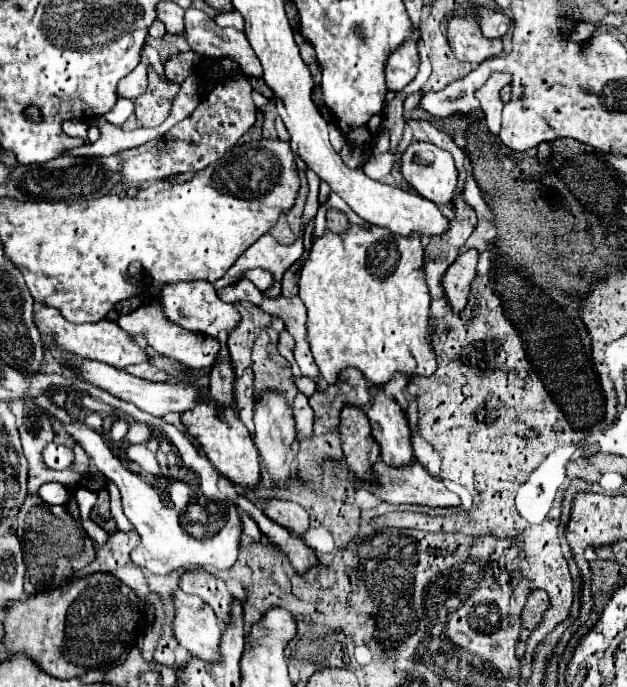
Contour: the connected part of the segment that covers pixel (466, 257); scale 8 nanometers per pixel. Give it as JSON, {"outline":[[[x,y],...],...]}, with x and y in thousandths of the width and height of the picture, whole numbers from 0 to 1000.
{"outline":[[[748,361],[732,370],[732,376],[722,381],[722,387],[707,402],[710,416],[710,434],[722,445],[726,454],[735,454],[745,443],[748,416],[758,405],[758,387],[764,378],[764,367],[758,361]]]}

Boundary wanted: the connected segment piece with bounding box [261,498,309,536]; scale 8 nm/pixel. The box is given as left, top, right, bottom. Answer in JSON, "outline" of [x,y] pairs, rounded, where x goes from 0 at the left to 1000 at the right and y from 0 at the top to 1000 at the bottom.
{"outline":[[[416,728],[423,734],[423,748],[435,754],[435,760],[448,763],[461,774],[480,780],[493,769],[493,748],[470,731],[461,728]]]}

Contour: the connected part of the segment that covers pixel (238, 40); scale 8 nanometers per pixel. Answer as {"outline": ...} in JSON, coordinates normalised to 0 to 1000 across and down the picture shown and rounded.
{"outline":[[[301,12],[295,17],[295,58],[301,70],[321,84],[362,82],[375,87],[394,111],[419,111],[413,90],[404,87],[404,73],[394,61],[394,52],[375,41],[346,38],[343,29],[321,15]]]}

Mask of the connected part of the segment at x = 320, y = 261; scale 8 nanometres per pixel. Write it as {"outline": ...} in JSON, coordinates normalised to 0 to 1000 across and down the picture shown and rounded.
{"outline":[[[557,326],[557,332],[550,335],[550,341],[531,341],[525,332],[518,332],[518,341],[512,346],[502,349],[496,370],[480,393],[480,410],[477,410],[477,431],[490,445],[490,495],[502,521],[502,530],[509,533],[512,547],[522,553],[522,559],[534,559],[537,547],[547,536],[566,533],[579,541],[579,547],[592,556],[592,559],[604,559],[611,562],[627,541],[646,541],[652,544],[652,550],[659,547],[684,547],[694,541],[694,512],[684,501],[684,477],[681,477],[681,463],[684,463],[684,428],[681,428],[681,413],[675,405],[675,355],[671,355],[671,344],[668,341],[656,341],[656,344],[636,344],[636,341],[624,341],[617,332],[611,329],[598,329],[589,326],[589,332],[579,332],[573,326]]]}

